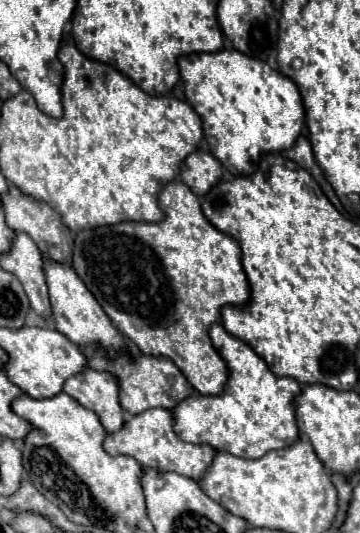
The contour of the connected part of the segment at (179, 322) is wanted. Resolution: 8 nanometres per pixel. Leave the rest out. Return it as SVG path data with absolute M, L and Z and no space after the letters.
M174 180L166 184L158 204L166 214L162 222L120 222L116 226L78 232L74 236L72 268L84 280L120 334L136 344L142 354L170 358L198 394L218 396L224 392L228 366L212 346L210 326L220 320L224 306L244 306L250 300L250 284L242 268L240 246L232 236L220 232L206 220L196 194L192 194L184 182Z

